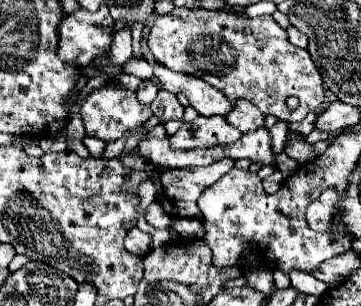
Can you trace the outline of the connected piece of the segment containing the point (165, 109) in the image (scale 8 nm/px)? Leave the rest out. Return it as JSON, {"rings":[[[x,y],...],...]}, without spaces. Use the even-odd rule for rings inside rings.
{"rings":[[[160,90],[150,108],[154,116],[160,118],[162,124],[168,120],[182,120],[182,114],[184,114],[184,106],[176,100],[176,94],[168,90]]]}

